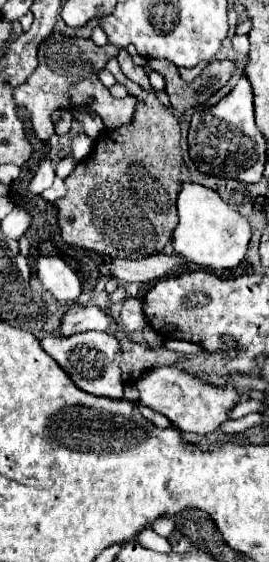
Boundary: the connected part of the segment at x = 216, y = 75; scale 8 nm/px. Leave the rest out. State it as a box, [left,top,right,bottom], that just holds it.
[149,59,235,113]

